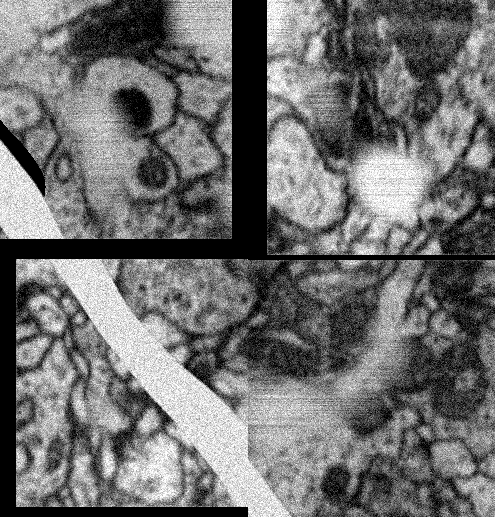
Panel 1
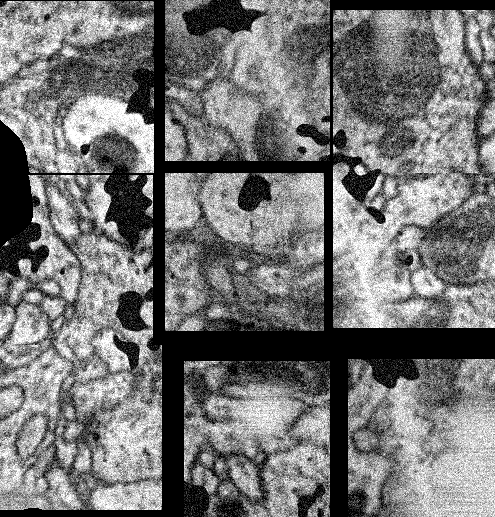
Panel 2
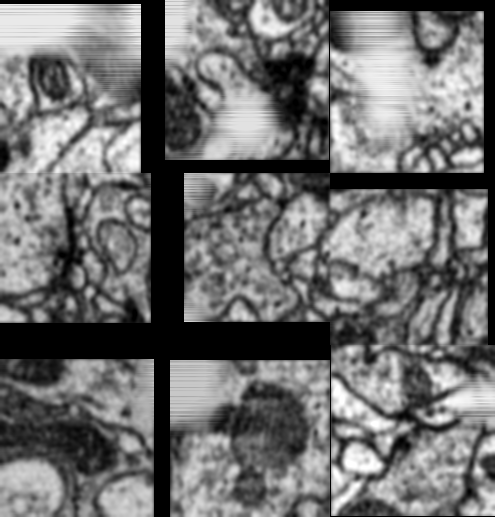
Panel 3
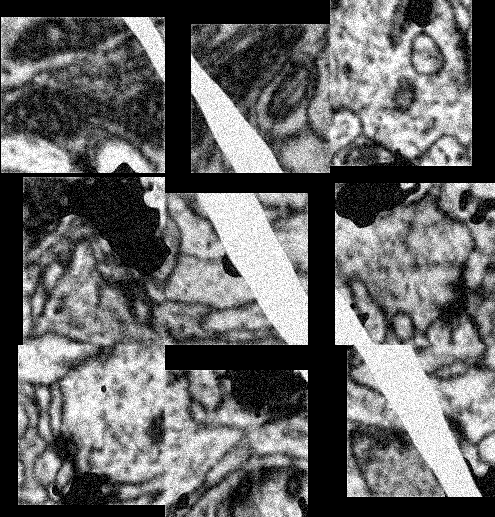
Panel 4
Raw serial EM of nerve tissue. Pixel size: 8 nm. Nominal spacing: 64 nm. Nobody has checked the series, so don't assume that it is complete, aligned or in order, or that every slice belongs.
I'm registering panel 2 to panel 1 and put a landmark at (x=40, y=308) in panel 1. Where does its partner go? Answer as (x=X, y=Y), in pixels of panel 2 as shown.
(x=25, y=315)

